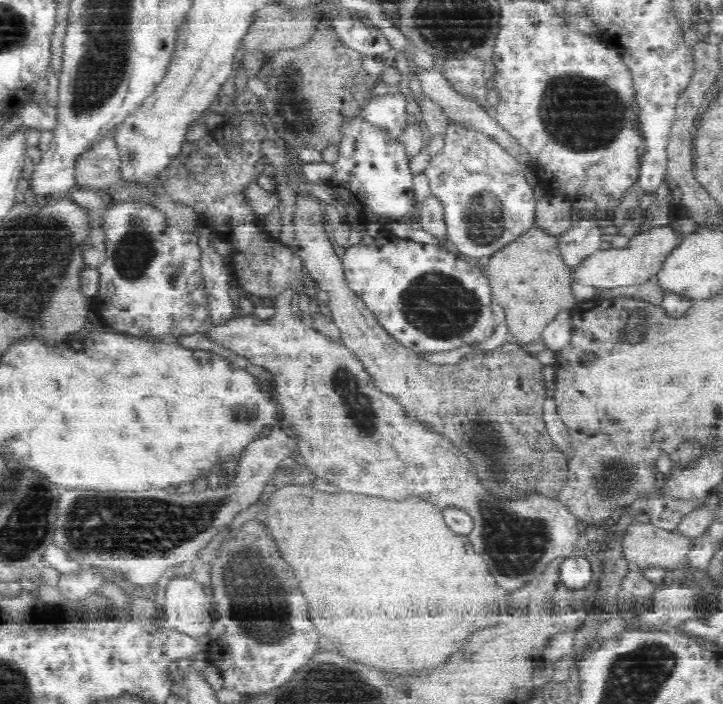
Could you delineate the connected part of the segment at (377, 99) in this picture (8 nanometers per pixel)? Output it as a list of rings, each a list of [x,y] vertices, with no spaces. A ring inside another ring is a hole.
[[[390,93],[371,97],[362,112],[372,124],[386,128],[396,138],[406,124],[406,94]]]

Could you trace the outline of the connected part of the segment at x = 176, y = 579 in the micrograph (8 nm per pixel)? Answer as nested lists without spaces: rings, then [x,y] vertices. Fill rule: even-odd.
[[[176,571],[166,584],[164,622],[190,636],[206,635],[213,623],[212,602],[202,583]]]

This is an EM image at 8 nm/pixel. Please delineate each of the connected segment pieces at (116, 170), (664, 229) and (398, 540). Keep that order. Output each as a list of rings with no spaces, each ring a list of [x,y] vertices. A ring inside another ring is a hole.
[[[112,136],[99,140],[98,144],[95,144],[88,152],[84,152],[84,155],[80,156],[79,162],[76,163],[76,183],[78,185],[82,185],[88,190],[100,190],[103,194],[112,184],[121,180],[120,158],[117,155],[117,149],[110,140],[112,140]]]
[[[658,226],[629,238],[627,245],[593,252],[574,272],[573,281],[591,287],[613,288],[651,283],[661,262],[682,242],[684,235],[670,226]]]
[[[284,486],[269,496],[265,509],[266,526],[274,534],[280,554],[294,568],[310,612],[328,612],[310,614],[317,634],[320,638],[326,636],[344,656],[374,656],[356,660],[382,668],[384,674],[390,670],[412,672],[412,668],[444,662],[474,630],[490,622],[494,624],[496,620],[490,618],[490,614],[496,612],[496,582],[487,563],[484,564],[486,561],[476,554],[469,535],[451,529],[442,508],[420,496],[390,500],[352,492],[318,492],[313,486]],[[306,498],[308,532],[294,532],[292,524],[296,526],[296,516],[300,516],[300,512],[296,514],[292,500],[300,504]]]

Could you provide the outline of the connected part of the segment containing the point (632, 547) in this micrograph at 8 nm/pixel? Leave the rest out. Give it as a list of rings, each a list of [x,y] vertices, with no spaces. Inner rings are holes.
[[[637,519],[622,534],[624,558],[639,569],[660,566],[676,572],[678,562],[689,555],[692,546],[690,537]]]

